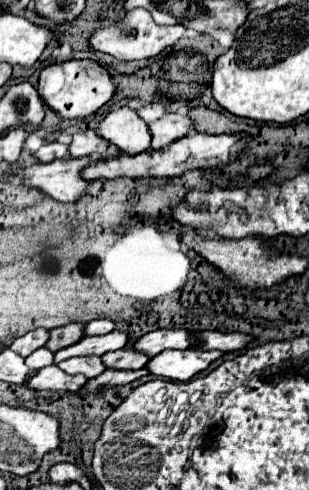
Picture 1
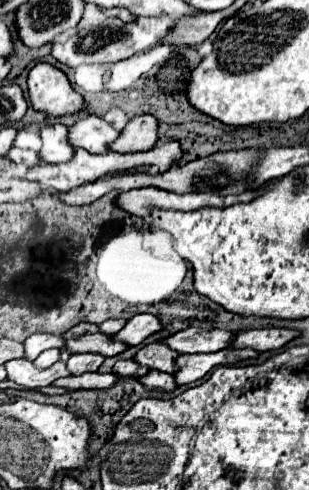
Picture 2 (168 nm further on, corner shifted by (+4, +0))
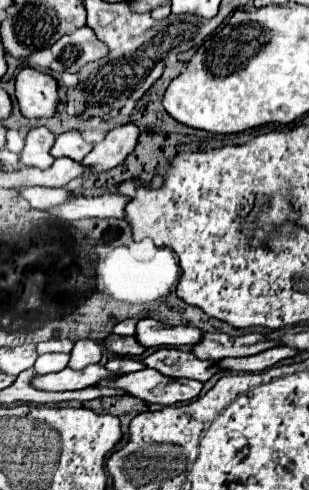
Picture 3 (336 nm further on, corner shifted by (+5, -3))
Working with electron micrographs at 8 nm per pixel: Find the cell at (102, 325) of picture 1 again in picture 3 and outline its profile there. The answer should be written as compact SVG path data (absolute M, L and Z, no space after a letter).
M124 319L116 323L112 329L114 335L134 335L134 331L136 331L136 319Z

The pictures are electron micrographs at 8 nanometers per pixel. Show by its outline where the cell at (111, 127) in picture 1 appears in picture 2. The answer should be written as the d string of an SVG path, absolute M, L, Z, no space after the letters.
M87 116L69 126L69 144L73 144L73 148L83 148L91 154L107 152L107 146L117 136L119 132L99 116Z

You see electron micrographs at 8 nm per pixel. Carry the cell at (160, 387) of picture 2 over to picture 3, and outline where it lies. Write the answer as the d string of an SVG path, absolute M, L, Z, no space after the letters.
M142 369L136 373L118 375L116 379L102 379L96 387L112 387L122 389L142 401L160 403L160 405L174 405L182 401L196 399L202 391L202 383L194 379L170 379L160 375L152 369Z

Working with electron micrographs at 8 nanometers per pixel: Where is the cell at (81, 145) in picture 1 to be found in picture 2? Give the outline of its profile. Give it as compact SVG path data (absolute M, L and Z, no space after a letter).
M63 124L41 126L39 136L43 142L39 158L43 162L67 162L73 156L73 146L67 142L67 126Z

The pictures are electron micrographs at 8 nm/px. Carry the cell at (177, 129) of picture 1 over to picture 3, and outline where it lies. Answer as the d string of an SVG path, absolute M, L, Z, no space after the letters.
M134 123L120 125L112 129L102 143L98 143L86 159L82 159L84 165L92 167L92 173L108 171L116 165L120 165L130 153L134 153L138 145L140 129Z

